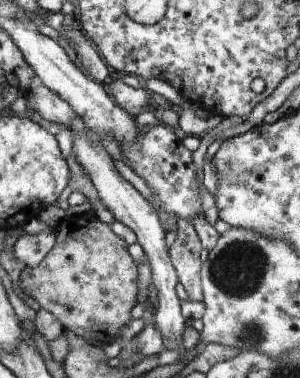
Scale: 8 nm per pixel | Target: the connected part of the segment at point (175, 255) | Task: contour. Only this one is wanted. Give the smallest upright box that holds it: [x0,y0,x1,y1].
[168,219,204,301]

